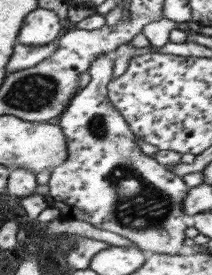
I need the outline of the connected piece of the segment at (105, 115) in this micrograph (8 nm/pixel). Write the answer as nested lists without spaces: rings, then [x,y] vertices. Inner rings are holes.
[[[103,53],[101,57],[93,59],[87,73],[90,79],[69,100],[65,111],[59,115],[57,124],[65,134],[67,159],[50,171],[48,179],[48,193],[44,202],[49,207],[59,210],[59,220],[79,220],[87,222],[97,229],[105,229],[117,233],[132,241],[143,253],[149,254],[185,254],[183,246],[185,228],[183,222],[183,196],[189,187],[183,183],[181,177],[166,170],[164,165],[157,163],[151,157],[143,154],[135,143],[127,122],[107,99],[106,86],[112,79],[113,56]]]

